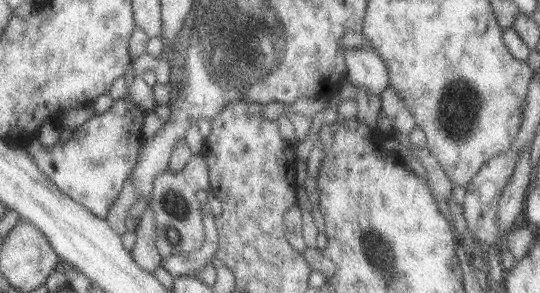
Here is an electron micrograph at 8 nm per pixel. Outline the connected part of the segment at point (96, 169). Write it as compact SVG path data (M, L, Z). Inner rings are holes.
M126 91L123 97L112 101L111 106L101 115L93 115L82 126L71 129L72 134L66 142L59 140L45 149L38 139L32 139L22 149L26 150L58 191L85 207L92 215L104 219L123 183L132 173L138 157L139 139L143 137L141 127L145 115Z

